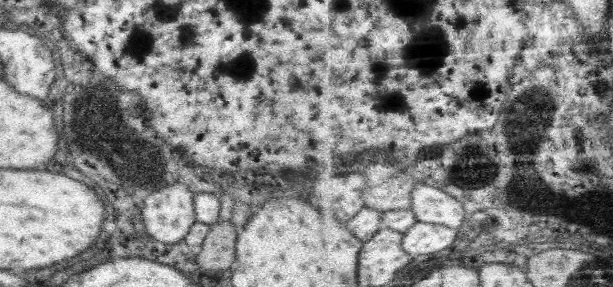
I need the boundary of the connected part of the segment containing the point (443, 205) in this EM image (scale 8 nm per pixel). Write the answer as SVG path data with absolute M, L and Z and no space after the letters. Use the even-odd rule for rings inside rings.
M420 183L413 191L413 208L421 222L457 227L465 220L465 206L443 189Z

